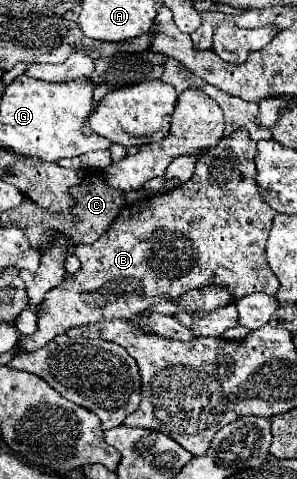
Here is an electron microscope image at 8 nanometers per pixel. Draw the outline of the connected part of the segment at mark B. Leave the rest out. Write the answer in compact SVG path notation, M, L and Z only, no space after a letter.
M244 128L236 130L234 134L222 138L214 150L208 150L196 160L194 176L186 184L174 188L172 192L126 204L126 210L118 214L118 218L94 244L76 246L74 254L82 262L82 268L72 276L66 274L62 284L46 292L38 310L38 330L32 336L18 338L16 354L34 352L46 346L54 336L66 334L74 326L98 324L112 318L132 320L134 316L150 310L154 304L178 298L178 294L184 294L196 286L230 286L230 294L234 294L236 300L254 292L274 296L278 290L278 280L266 266L264 246L272 220L278 212L270 208L266 200L262 200L258 188L254 186L254 152L256 142L250 140L248 132Z

